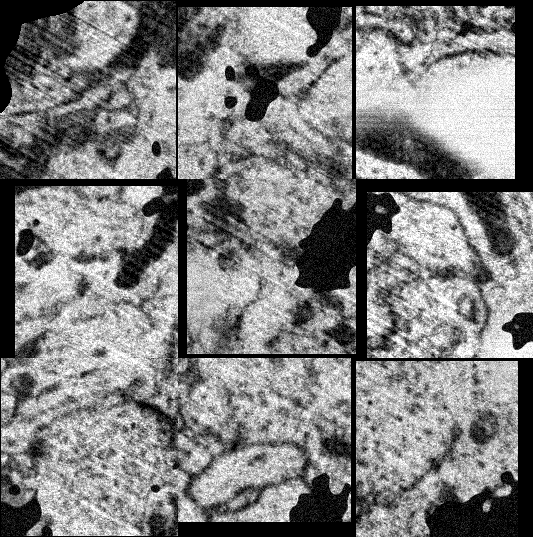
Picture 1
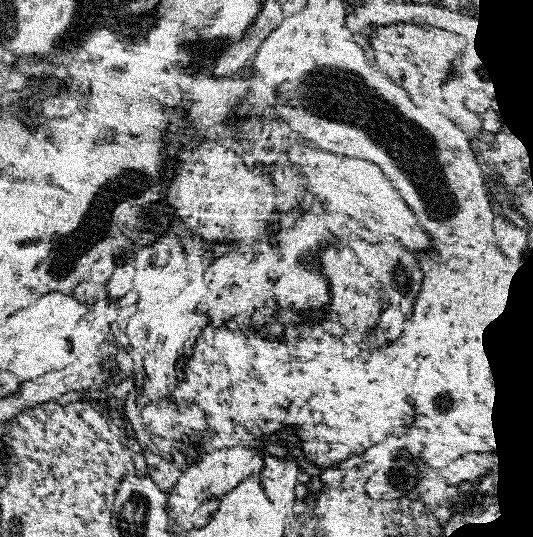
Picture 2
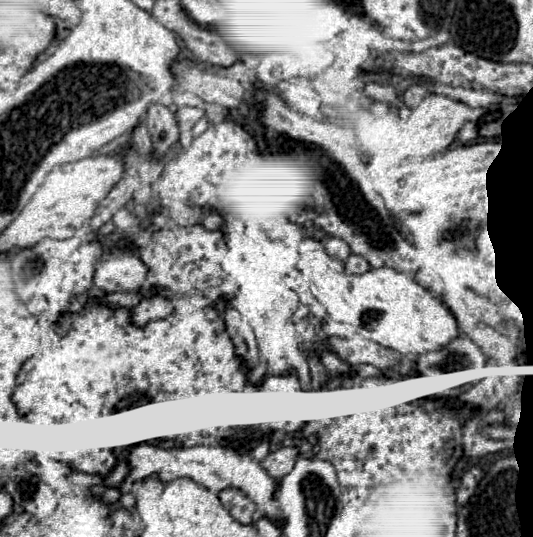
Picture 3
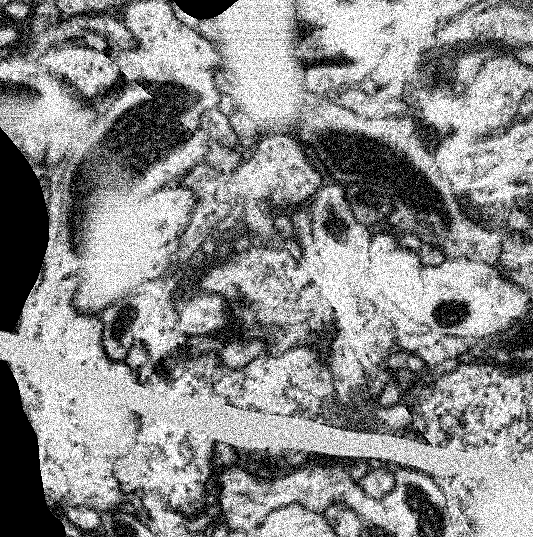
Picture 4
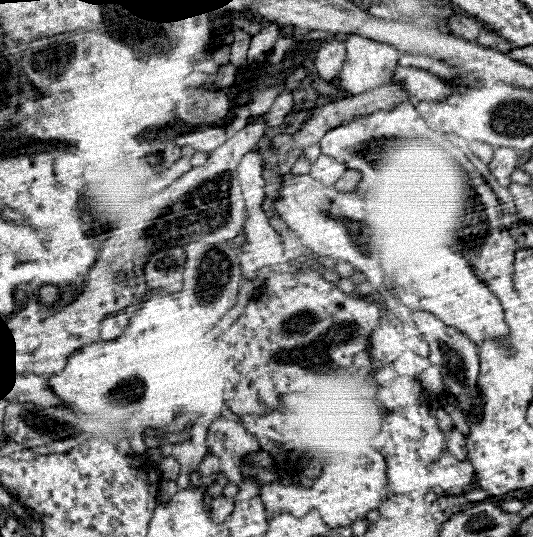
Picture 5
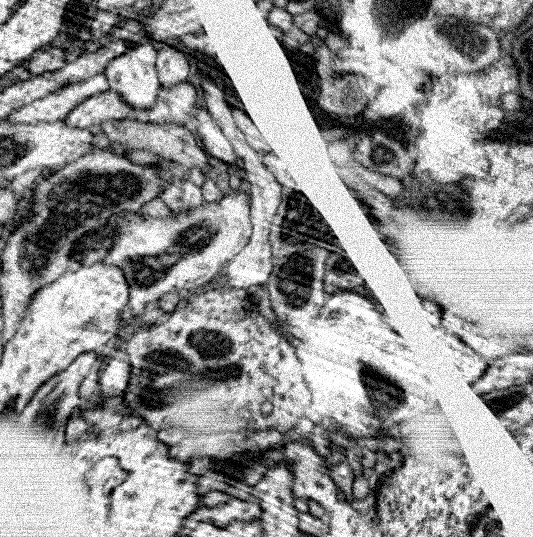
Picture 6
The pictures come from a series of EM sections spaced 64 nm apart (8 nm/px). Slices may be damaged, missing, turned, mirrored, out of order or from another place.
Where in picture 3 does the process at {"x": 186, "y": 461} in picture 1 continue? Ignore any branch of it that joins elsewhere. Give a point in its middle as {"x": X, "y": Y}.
{"x": 280, "y": 463}

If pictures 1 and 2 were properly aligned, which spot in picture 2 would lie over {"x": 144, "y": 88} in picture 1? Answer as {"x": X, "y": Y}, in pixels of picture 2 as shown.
{"x": 86, "y": 72}

